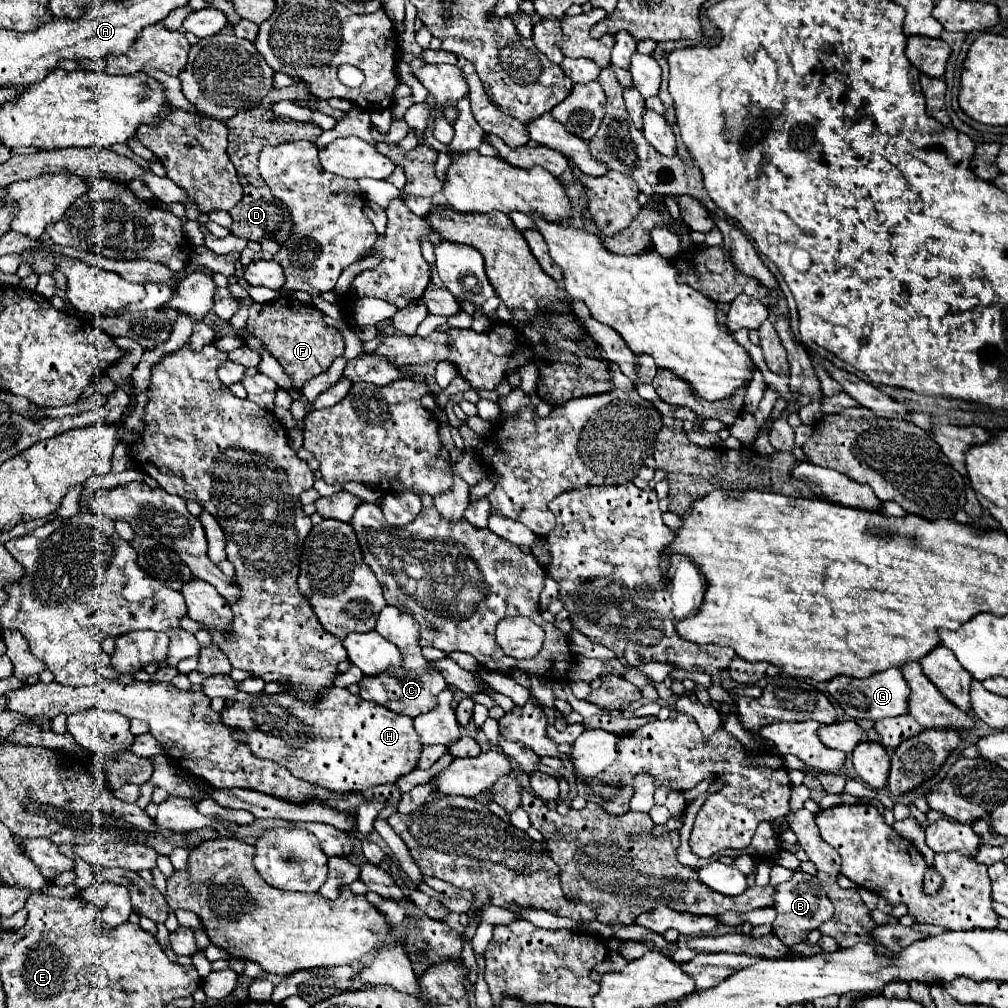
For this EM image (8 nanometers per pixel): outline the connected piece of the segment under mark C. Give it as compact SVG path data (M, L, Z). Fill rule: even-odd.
M387 605L377 617L375 631L379 635L383 635L385 639L389 639L393 645L397 645L397 649L401 651L401 657L403 657L401 671L397 671L397 675L369 675L369 677L365 675L359 681L359 689L361 689L359 697L365 701L375 701L389 711L395 711L399 715L407 715L411 719L435 709L437 695L447 687L447 683L445 683L445 679L441 679L441 675L437 675L437 671L429 671L429 663L421 655L417 621L413 621L411 615L403 613L401 609Z

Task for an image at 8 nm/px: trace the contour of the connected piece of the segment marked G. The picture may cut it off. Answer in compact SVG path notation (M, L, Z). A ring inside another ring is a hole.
M897 667L889 671L875 673L867 679L853 679L853 677L835 677L827 683L827 689L831 697L841 705L841 709L851 717L851 719L871 719L879 721L885 717L899 717L907 713L907 699L909 699L909 685L901 671Z

